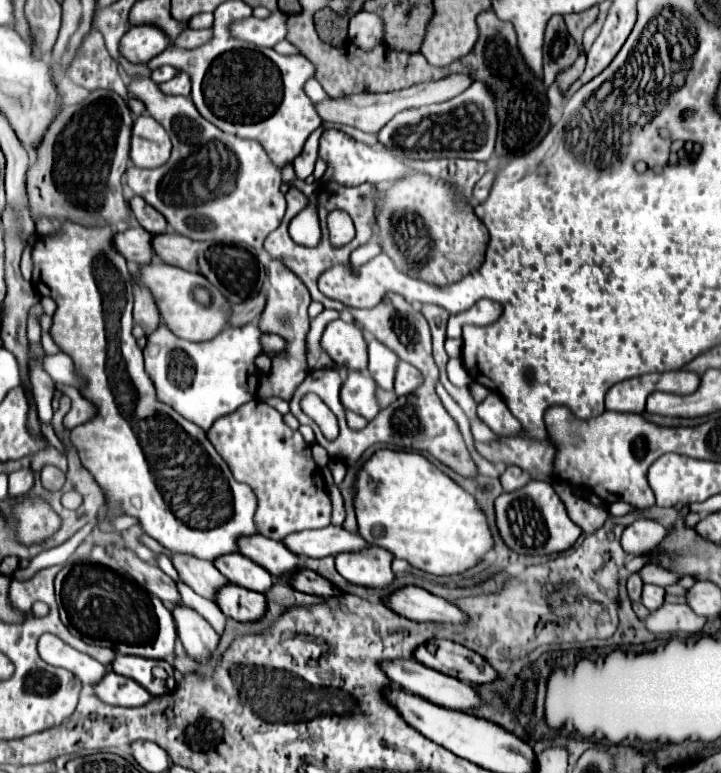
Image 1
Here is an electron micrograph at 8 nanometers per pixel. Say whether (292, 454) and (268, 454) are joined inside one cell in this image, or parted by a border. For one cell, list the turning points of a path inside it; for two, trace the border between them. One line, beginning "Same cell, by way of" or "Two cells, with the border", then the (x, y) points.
Same cell, by way of (280, 454)

